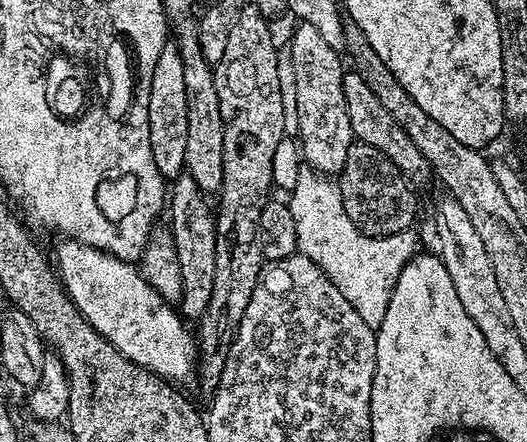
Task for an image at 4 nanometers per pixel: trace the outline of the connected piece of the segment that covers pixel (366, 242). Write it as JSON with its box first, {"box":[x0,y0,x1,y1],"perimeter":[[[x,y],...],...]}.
{"box":[288,165,419,329],"perimeter":[[[309,165],[300,167],[296,187],[288,195],[288,206],[296,225],[297,250],[329,277],[365,323],[377,329],[384,321],[390,294],[404,265],[419,254],[417,230],[388,237],[365,235],[348,217],[337,182]]]}

